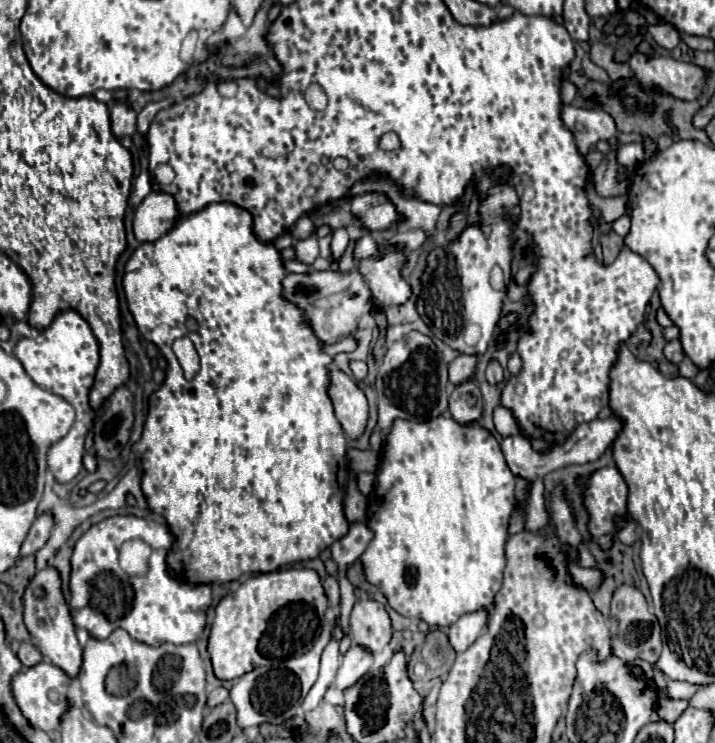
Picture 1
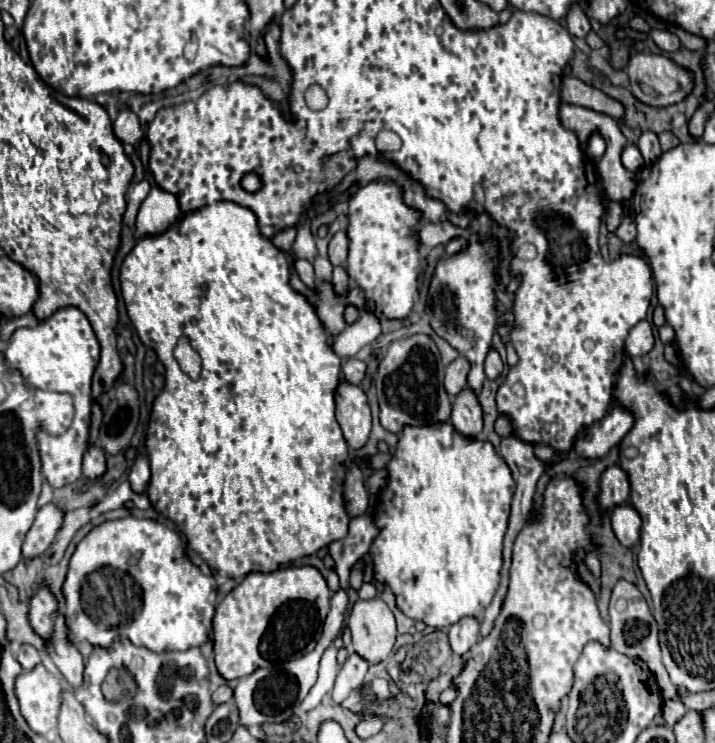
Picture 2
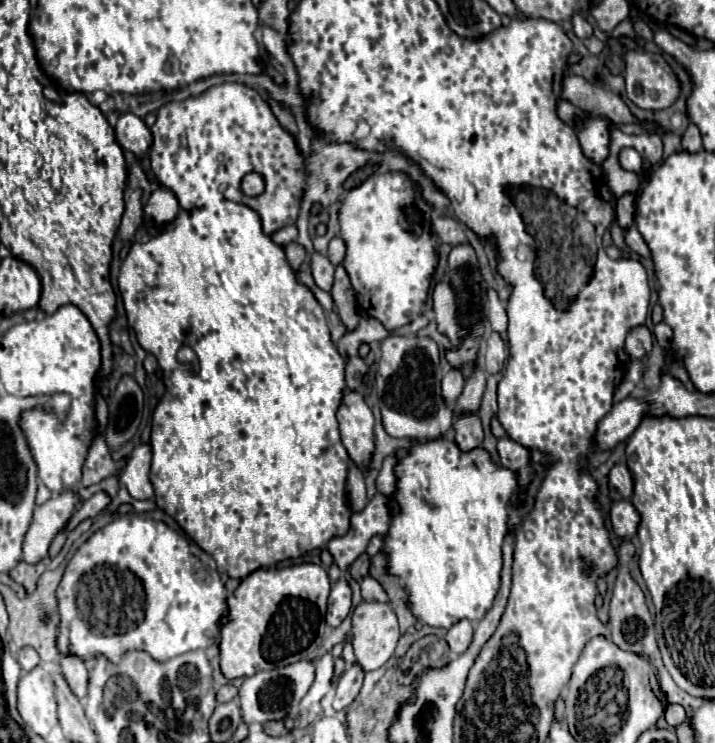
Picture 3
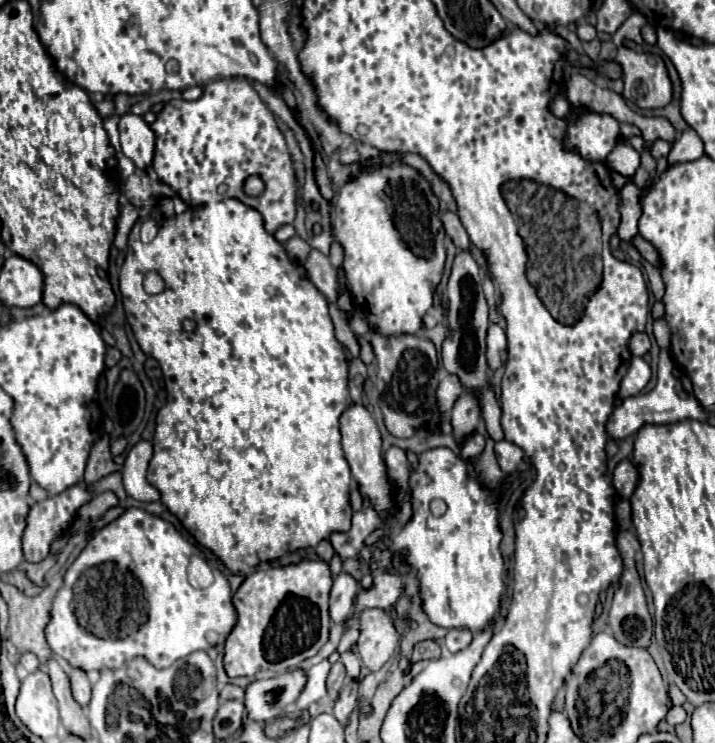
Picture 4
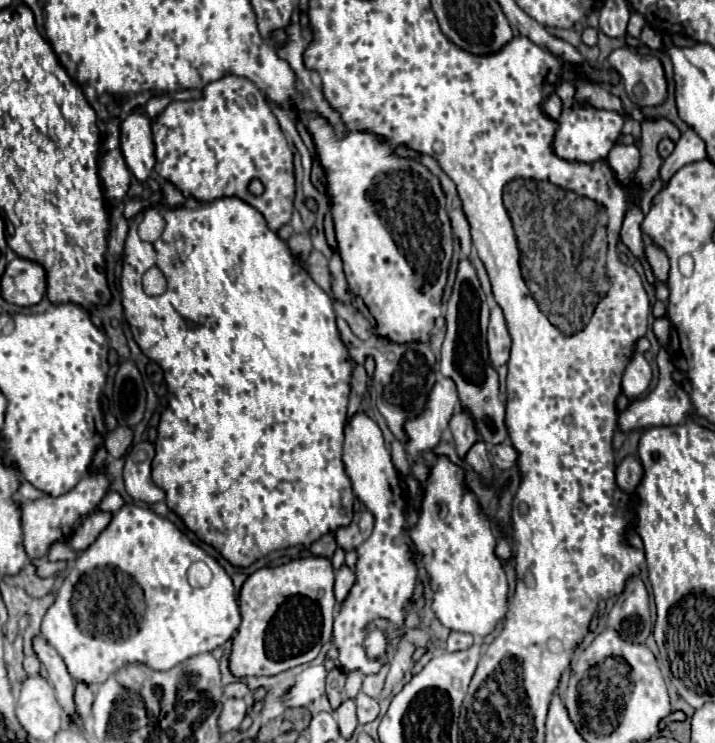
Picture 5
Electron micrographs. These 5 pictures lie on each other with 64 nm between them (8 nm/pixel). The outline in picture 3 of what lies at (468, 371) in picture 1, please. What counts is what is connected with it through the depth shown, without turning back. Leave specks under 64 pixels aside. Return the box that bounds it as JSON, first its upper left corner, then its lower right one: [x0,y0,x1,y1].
[442,370,464,406]

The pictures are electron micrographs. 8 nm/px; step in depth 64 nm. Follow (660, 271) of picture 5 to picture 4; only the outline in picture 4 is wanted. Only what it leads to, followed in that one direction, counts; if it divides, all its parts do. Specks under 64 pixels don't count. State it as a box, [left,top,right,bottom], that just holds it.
[632,236,662,270]

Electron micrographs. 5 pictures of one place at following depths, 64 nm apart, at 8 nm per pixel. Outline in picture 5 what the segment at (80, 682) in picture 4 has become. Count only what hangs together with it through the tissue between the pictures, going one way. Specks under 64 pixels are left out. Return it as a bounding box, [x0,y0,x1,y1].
[74,684,94,718]

